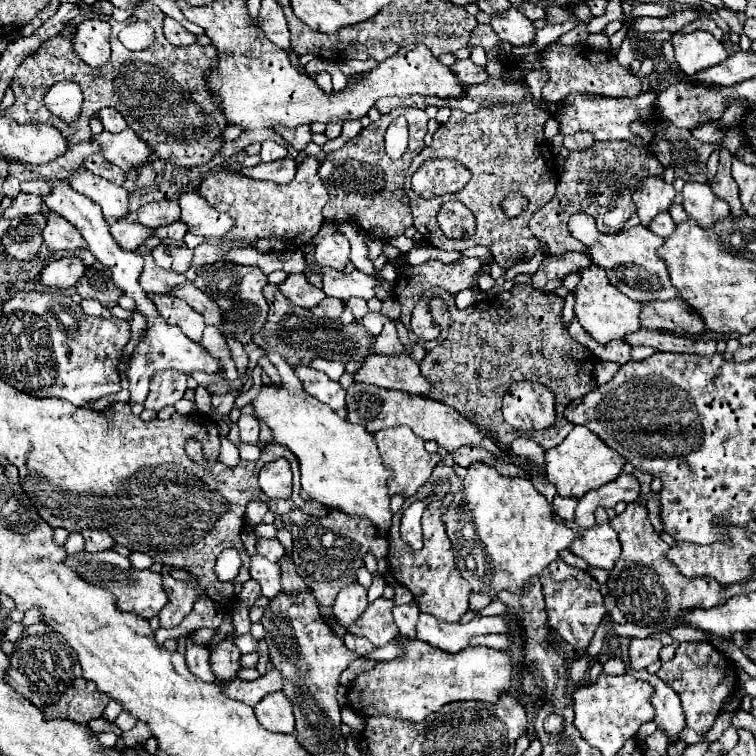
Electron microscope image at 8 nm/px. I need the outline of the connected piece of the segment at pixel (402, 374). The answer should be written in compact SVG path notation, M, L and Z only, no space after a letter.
M371 354L363 368L355 374L355 382L375 384L385 390L399 390L407 394L431 394L431 382L421 376L419 364L413 362L407 354L401 356L377 356Z

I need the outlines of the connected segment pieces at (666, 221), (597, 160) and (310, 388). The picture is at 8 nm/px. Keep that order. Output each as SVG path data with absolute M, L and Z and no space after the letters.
M665 210L665 212L659 212L659 214L649 222L647 228L649 228L651 232L655 232L657 236L667 238L667 236L671 236L671 232L675 232L675 222L673 222L673 218L669 216L669 212Z
M595 142L585 150L575 150L567 156L563 174L557 184L555 198L537 210L529 222L533 234L549 246L549 254L559 256L563 252L585 252L585 246L573 242L567 232L567 220L573 214L591 214L597 220L597 228L605 234L615 234L623 228L631 214L635 214L635 204L631 194L635 192L637 182L647 176L663 176L663 166L655 158L653 150L647 146L635 148L627 142Z
M299 366L293 370L295 376L301 380L301 384L305 386L305 390L315 396L319 402L327 404L333 408L333 412L337 412L341 418L347 416L345 410L345 390L341 388L339 382L329 380L327 374L317 372L309 366Z

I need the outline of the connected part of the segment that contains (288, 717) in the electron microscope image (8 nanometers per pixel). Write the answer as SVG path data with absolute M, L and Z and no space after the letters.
M283 692L267 694L257 706L255 716L259 724L271 732L285 732L291 734L295 730L295 718L293 718L293 704L287 700Z

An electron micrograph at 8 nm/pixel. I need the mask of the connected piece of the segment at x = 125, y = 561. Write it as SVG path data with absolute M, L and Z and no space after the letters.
M103 550L97 554L89 554L89 552L81 552L75 556L67 556L67 566L71 566L77 574L81 574L87 582L97 584L99 588L109 590L115 598L117 598L117 606L127 612L137 612L143 618L153 618L161 612L161 608L169 602L167 592L163 588L163 580L161 574L155 574L151 570L137 570L131 566L129 558L119 556L115 550Z

